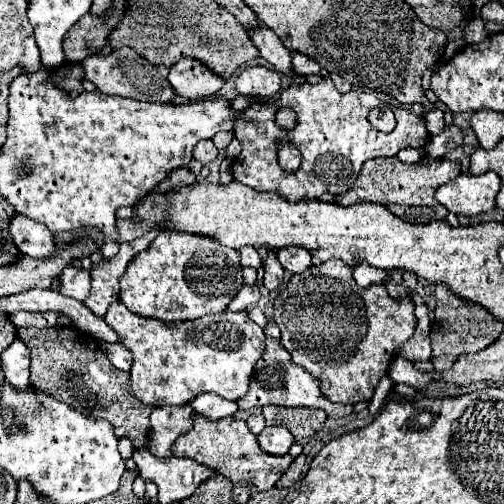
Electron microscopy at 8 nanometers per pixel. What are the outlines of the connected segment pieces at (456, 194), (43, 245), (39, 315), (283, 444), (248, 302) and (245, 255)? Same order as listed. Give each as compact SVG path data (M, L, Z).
M485 172L481 176L459 174L455 180L437 188L435 200L457 216L477 216L495 208L499 188L501 180L495 172Z
M17 214L11 222L11 236L21 254L37 260L49 260L49 256L53 256L57 248L53 234L43 224L29 220L21 214Z
M15 312L11 314L15 326L35 326L35 328L55 328L59 326L57 312Z
M267 426L259 436L259 446L261 450L265 450L267 454L275 454L275 456L283 456L289 452L291 444L295 442L293 436L289 434L287 428L281 426Z
M243 286L241 288L241 292L229 302L229 310L231 312L239 312L239 310L245 310L245 308L253 308L255 304L257 304L257 300L259 300L259 288L255 286L255 288L249 288L249 286Z
M253 246L241 248L239 256L241 256L241 266L249 266L249 268L255 268L255 270L261 266L261 258L259 258L259 254Z

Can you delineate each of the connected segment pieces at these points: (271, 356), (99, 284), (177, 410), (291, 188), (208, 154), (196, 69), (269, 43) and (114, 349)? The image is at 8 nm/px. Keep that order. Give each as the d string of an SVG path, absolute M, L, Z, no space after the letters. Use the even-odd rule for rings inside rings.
M267 318L267 328L265 328L265 352L259 358L253 376L251 376L251 384L249 384L249 392L237 402L237 406L241 410L249 410L255 406L309 406L309 408L321 408L327 412L328 418L341 418L353 412L352 405L333 404L321 394L319 390L319 380L313 378L309 372L305 372L305 368L297 366L291 362L291 356L285 352L285 348L281 348L279 344L279 328L275 326L273 318Z
M147 232L145 236L139 236L137 240L131 240L129 244L121 244L119 252L111 258L103 258L101 262L91 266L91 292L87 296L87 300L83 300L83 304L95 312L97 316L105 316L107 306L119 298L119 280L129 264L129 260L143 252L153 240L155 236L161 232Z
M187 404L187 406L159 406L151 412L151 432L149 432L149 452L153 456L159 456L159 458L171 458L173 456L173 450L171 450L171 444L175 444L177 436L187 432L191 428L191 414L193 414L193 408Z
M323 78L315 86L307 82L291 84L281 90L281 96L275 100L253 102L249 108L237 112L233 134L239 138L243 150L233 160L233 178L261 192L277 192L279 196L285 196L285 200L315 200L323 194L339 196L353 188L369 158L393 156L401 148L425 148L429 132L423 116L413 114L409 108L393 106L397 126L391 134L383 134L367 120L369 110L375 106L383 106L375 94L357 90L341 94L335 90L331 78ZM285 106L297 112L297 128L291 132L285 132L275 124L275 112ZM283 142L291 142L301 152L301 166L297 172L285 172L277 162L277 148Z
M201 140L195 150L193 150L193 156L201 162L211 162L215 156L217 156L217 148L213 144L213 140Z
M183 58L179 60L179 64L171 66L169 82L177 96L187 98L191 102L213 96L225 84L225 80L213 76L201 62L191 58Z
M259 24L259 26L249 28L247 32L249 32L249 38L253 40L253 44L259 48L259 54L269 64L273 64L275 70L293 76L293 70L291 70L291 52L281 44L281 40L275 36L273 30L269 30L267 26Z
M117 342L115 344L103 344L103 350L105 350L107 358L111 360L111 364L115 368L129 372L129 368L131 368L131 354L129 354L129 350L125 350L125 346L121 346Z

